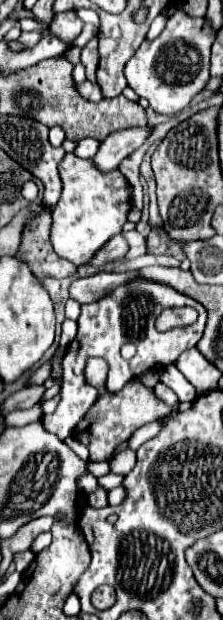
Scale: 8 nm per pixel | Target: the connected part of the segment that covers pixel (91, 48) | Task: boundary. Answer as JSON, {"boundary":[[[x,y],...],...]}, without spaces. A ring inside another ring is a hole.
{"boundary":[[[94,36],[81,51],[81,63],[86,68],[86,78],[90,82],[96,82],[96,70],[98,70],[98,38]]]}

